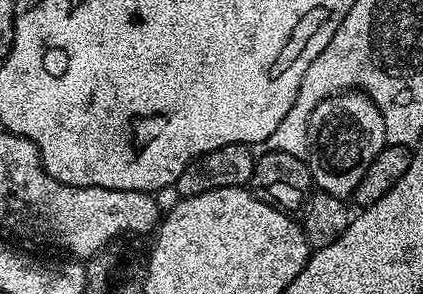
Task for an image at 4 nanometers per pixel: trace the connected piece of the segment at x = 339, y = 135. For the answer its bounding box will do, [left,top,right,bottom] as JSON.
[306,89,387,199]

